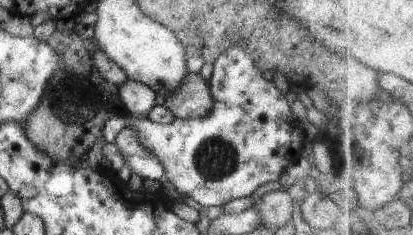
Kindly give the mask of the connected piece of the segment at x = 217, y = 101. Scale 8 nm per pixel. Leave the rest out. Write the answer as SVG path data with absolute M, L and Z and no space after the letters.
M234 45L213 62L212 76L208 81L213 109L206 116L175 118L167 125L144 118L134 120L128 126L139 132L141 143L162 161L167 178L166 188L172 195L186 195L203 207L222 207L234 198L251 196L258 187L279 180L288 166L302 156L311 131L293 114L286 94L278 90L272 81L265 80L261 73L251 54Z

